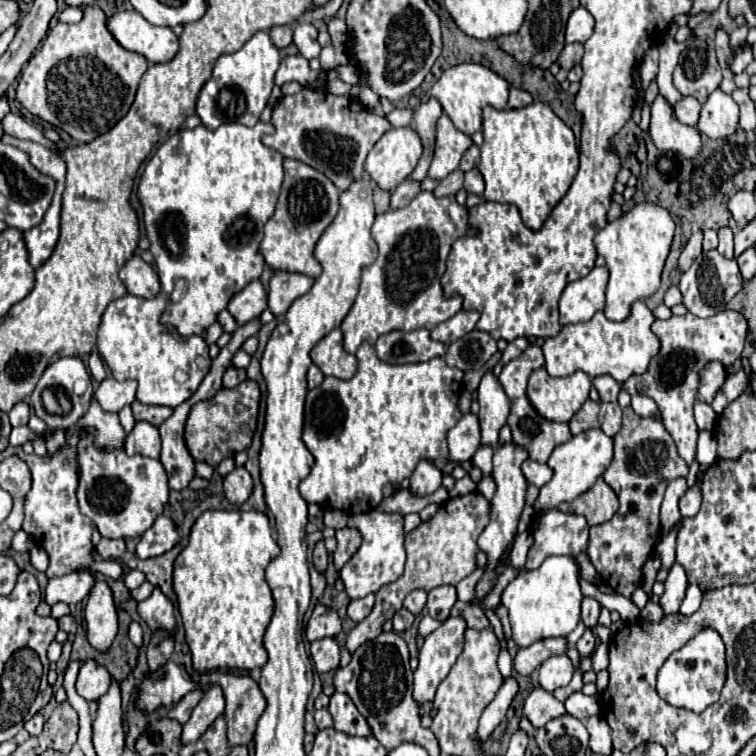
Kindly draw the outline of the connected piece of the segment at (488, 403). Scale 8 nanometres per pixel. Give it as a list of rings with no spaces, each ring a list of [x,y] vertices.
[[[487,372],[479,384],[479,424],[481,446],[499,446],[499,430],[507,422],[509,398],[499,386],[499,380]]]

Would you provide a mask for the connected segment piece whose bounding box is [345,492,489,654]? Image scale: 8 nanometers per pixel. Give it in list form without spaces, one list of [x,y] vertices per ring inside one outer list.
[[[471,492],[467,496],[449,498],[445,504],[439,506],[439,512],[429,522],[421,522],[413,532],[409,532],[405,538],[405,548],[407,548],[405,574],[399,580],[383,586],[375,594],[377,600],[371,614],[349,632],[345,648],[353,654],[361,644],[377,638],[383,632],[385,620],[389,620],[403,606],[403,600],[411,590],[423,588],[429,592],[443,584],[455,586],[465,576],[469,576],[477,568],[475,560],[479,552],[477,536],[483,532],[487,522],[489,522],[489,502],[483,498],[483,494]]]

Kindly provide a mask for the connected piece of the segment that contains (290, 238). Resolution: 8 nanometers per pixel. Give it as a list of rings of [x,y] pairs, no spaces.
[[[287,158],[283,162],[283,168],[285,178],[281,186],[281,196],[275,214],[265,224],[265,238],[259,246],[259,252],[265,258],[267,266],[275,272],[287,270],[317,278],[321,274],[321,264],[315,260],[313,248],[339,210],[339,190],[325,174],[299,160]]]

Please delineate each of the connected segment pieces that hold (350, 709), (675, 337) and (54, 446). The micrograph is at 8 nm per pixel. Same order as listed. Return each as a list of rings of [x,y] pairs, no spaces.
[[[335,692],[329,702],[329,712],[335,722],[335,730],[343,732],[347,736],[373,736],[367,720],[359,714],[355,704],[347,694]]]
[[[725,310],[723,314],[715,314],[711,318],[699,318],[687,312],[685,316],[671,316],[669,320],[657,320],[651,330],[661,340],[659,356],[651,360],[647,374],[629,378],[623,384],[623,388],[631,396],[645,394],[655,400],[659,414],[665,422],[665,428],[677,444],[679,456],[687,464],[691,464],[697,446],[697,424],[693,420],[693,402],[699,388],[699,370],[709,360],[717,360],[723,366],[731,366],[737,358],[741,358],[747,338],[747,320],[735,310]]]
[[[53,430],[53,434],[47,438],[47,452],[53,454],[65,446],[65,430]]]

